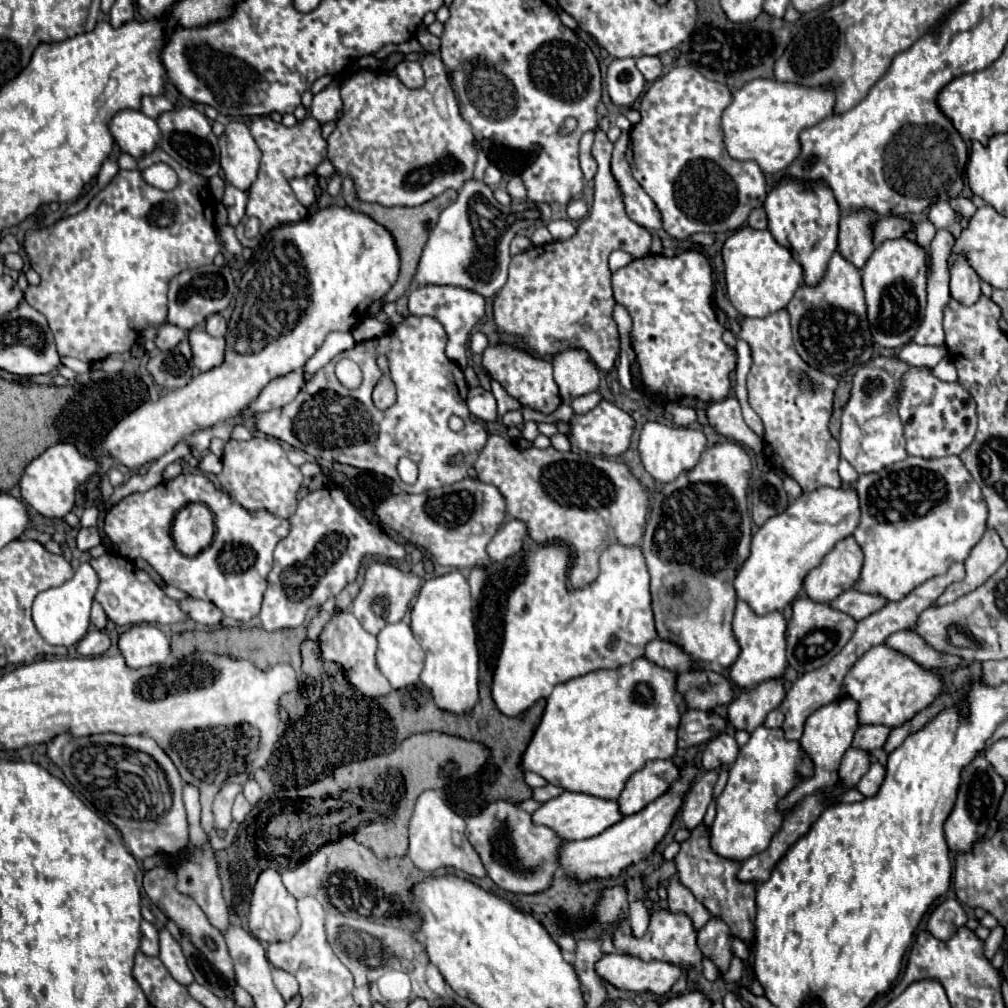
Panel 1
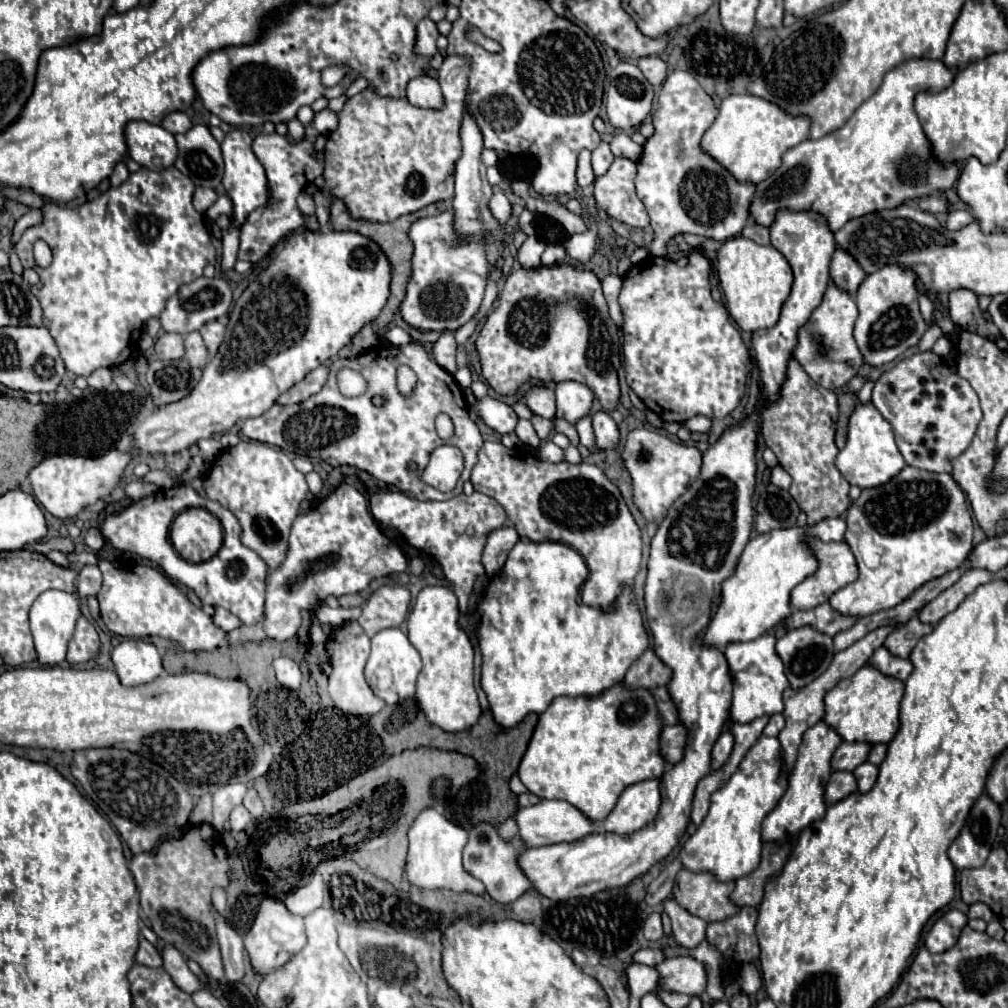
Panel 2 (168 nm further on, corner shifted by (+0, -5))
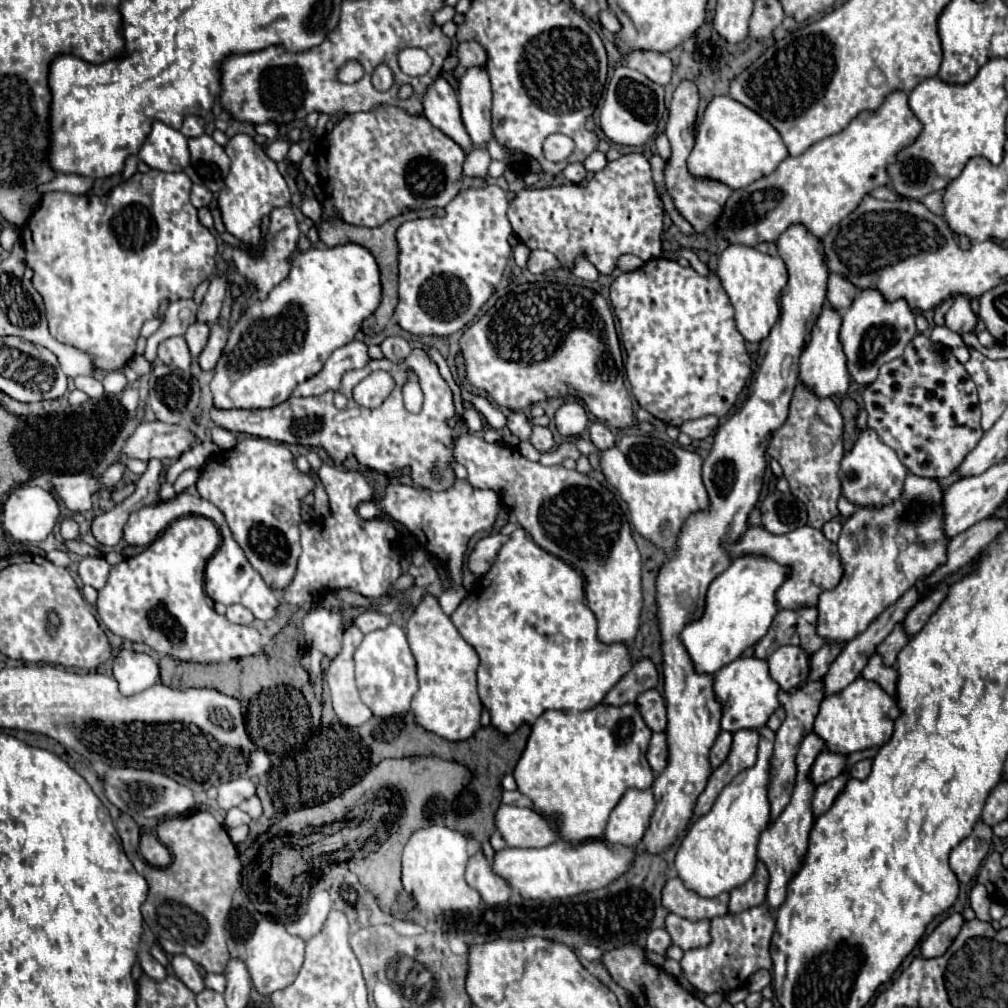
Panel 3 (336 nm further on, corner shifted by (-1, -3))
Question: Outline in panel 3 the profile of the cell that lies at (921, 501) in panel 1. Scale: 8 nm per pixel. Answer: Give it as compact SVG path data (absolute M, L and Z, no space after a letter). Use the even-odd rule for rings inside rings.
M908 475L904 483L904 493L892 505L882 509L860 507L856 513L844 521L842 533L838 539L838 553L842 559L842 581L836 589L824 591L818 599L818 635L828 643L848 643L856 635L864 633L868 625L892 603L896 603L910 587L916 585L926 571L934 571L942 563L942 551L946 551L946 535L942 535L942 489L934 479L922 479Z

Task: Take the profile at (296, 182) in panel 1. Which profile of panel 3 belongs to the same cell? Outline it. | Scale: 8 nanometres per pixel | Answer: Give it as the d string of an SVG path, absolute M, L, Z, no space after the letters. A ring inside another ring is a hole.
M304 197L304 201L302 201L302 213L308 219L312 219L314 223L318 223L322 219L322 205L314 197Z

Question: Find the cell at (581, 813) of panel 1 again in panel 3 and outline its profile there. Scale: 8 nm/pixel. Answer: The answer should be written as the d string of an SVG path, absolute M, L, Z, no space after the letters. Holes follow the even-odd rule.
M500 805L494 821L508 847L546 847L558 839L556 827L532 809Z

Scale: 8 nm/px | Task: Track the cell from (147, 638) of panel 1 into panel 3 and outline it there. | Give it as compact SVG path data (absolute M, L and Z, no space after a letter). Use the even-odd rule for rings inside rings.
M122 649L114 659L114 679L118 681L122 695L140 693L160 681L158 663L146 653Z

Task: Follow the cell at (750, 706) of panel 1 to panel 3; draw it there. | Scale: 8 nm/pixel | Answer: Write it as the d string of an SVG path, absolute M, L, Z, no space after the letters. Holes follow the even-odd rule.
M742 729L742 731L736 731L734 733L734 741L732 741L732 749L730 749L730 755L726 757L726 761L712 771L710 779L708 779L708 785L706 789L702 791L702 795L698 797L696 801L696 807L694 807L694 815L700 817L700 815L706 815L718 793L744 769L750 769L754 763L756 763L756 747L758 747L758 733L756 731L750 731L750 729Z

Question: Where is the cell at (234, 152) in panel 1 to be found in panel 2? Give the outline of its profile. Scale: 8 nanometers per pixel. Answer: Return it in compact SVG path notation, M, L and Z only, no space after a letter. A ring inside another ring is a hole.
M231 129L225 135L225 141L221 143L221 151L223 151L223 159L225 159L225 175L223 175L223 187L227 191L227 195L233 201L233 211L237 217L237 225L241 227L245 223L245 217L265 205L269 191L267 191L267 179L265 179L265 171L263 165L259 163L259 159L255 157L255 153L251 151L251 135L247 131L241 129Z

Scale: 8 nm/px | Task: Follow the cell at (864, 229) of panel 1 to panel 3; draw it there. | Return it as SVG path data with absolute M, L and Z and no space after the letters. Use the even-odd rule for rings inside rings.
M840 275L828 277L826 301L832 309L836 309L836 311L848 309L850 303L854 301L854 297L856 297L856 291L854 291L854 287L850 287L850 283L846 283L846 279L842 279Z

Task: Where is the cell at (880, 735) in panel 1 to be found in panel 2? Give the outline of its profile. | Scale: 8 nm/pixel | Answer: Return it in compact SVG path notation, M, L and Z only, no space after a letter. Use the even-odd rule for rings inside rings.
M843 741L833 759L831 759L831 767L833 771L853 771L855 767L859 767L861 763L867 761L867 755L871 751L871 745L869 743L859 743L859 741L853 741L853 743L847 743Z

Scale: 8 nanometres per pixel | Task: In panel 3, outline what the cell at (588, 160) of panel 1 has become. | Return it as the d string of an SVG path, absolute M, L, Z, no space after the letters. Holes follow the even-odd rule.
M570 163L570 165L564 167L562 175L564 175L568 181L572 181L572 183L580 183L580 181L586 177L586 169L584 169L580 163Z

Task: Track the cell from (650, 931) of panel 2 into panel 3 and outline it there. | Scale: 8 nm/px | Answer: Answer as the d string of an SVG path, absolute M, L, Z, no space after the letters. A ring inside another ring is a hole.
M664 929L650 931L650 935L646 939L646 949L652 951L652 953L658 953L662 957L666 955L666 951L668 951L670 945L672 945L672 939L670 939L670 935Z

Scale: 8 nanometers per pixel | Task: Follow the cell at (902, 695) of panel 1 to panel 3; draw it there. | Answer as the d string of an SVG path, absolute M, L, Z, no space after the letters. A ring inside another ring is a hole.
M858 677L840 693L822 699L820 713L816 715L814 723L814 733L826 743L828 751L850 755L870 747L882 747L894 733L896 717L898 707L894 707L894 697L886 695L876 683Z

